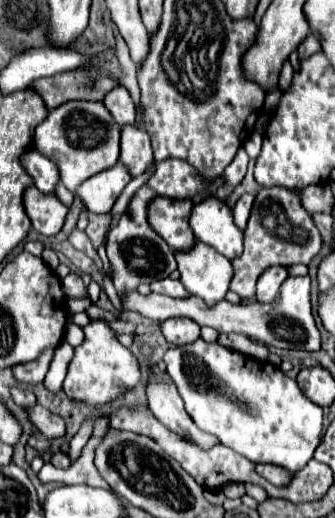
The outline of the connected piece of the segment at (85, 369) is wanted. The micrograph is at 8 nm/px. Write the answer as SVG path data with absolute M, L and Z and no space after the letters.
M92 320L84 326L84 342L74 350L68 374L64 380L64 392L70 400L88 406L104 406L120 398L126 390L134 390L142 380L138 358L118 342L116 332L104 320Z

